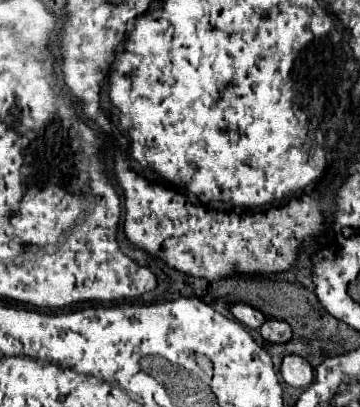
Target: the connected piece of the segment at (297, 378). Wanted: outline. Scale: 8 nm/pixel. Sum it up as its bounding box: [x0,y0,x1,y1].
[280,356,314,388]

